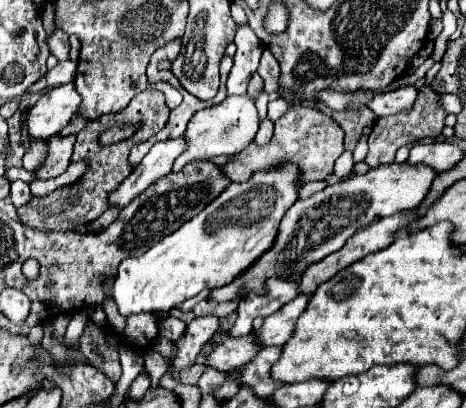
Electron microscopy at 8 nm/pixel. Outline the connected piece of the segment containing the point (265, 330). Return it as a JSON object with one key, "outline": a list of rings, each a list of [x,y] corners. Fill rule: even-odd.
{"outline":[[[299,295],[291,305],[283,305],[279,313],[273,313],[265,319],[263,327],[255,331],[255,337],[267,347],[267,345],[283,345],[289,341],[289,337],[295,333],[295,323],[299,319],[299,313],[305,311],[309,303],[307,295]]]}

